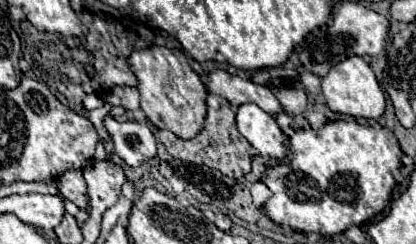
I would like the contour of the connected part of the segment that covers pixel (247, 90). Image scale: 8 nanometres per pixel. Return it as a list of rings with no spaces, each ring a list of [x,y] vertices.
[[[225,70],[211,72],[205,80],[205,86],[209,92],[215,92],[215,94],[223,96],[225,100],[229,100],[231,106],[235,106],[235,108],[241,104],[247,104],[247,102],[255,102],[261,110],[265,110],[271,116],[283,112],[283,108],[279,106],[279,100],[271,94],[271,90],[267,86],[253,84],[251,80],[243,80]]]

